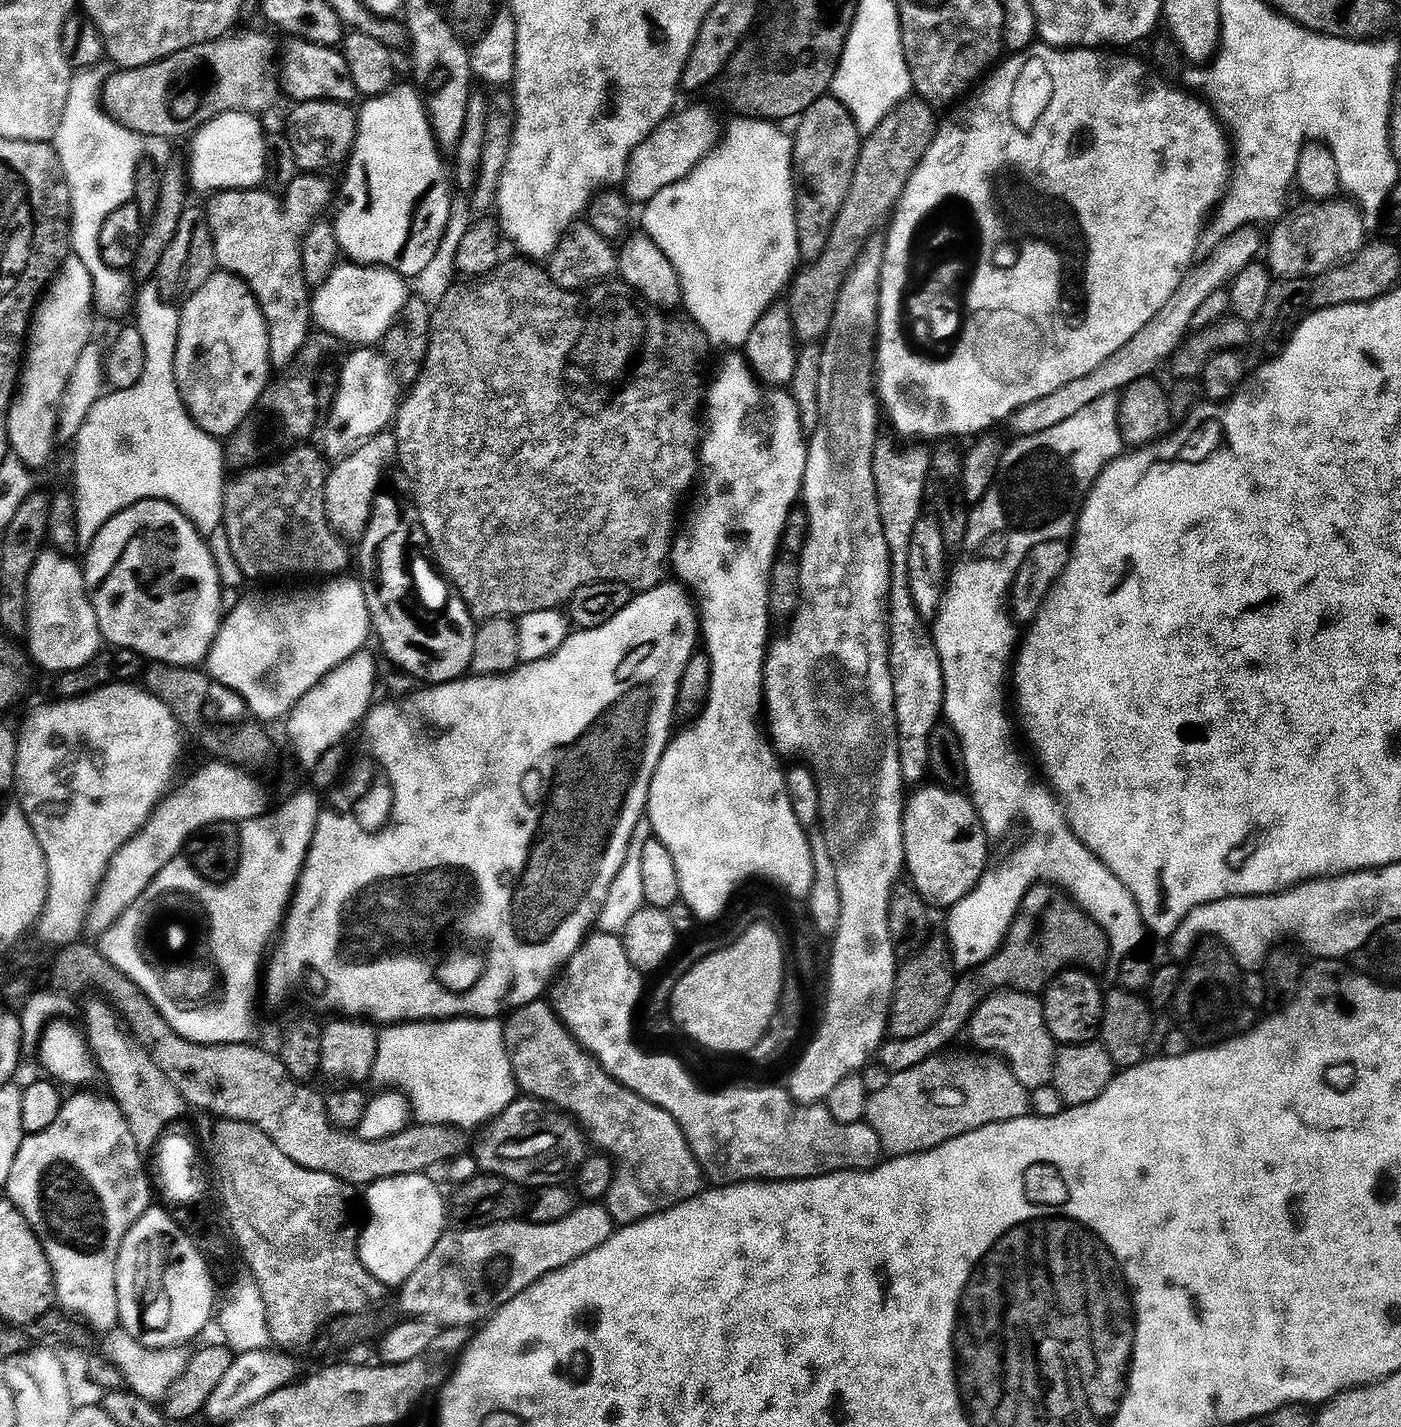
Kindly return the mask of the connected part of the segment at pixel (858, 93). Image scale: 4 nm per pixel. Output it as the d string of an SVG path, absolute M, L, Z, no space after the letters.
M882 18L871 23L855 19L843 48L829 93L850 112L861 137L869 137L893 110L913 95L914 84L903 46L903 34L898 35L898 48L888 44L888 24Z

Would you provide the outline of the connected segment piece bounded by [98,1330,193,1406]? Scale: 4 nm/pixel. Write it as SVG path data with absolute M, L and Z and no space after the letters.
M114 1330L103 1338L101 1346L98 1347L98 1353L120 1371L125 1387L129 1391L160 1406L167 1397L168 1399L171 1397L176 1384L189 1368L193 1353L185 1345L167 1345L165 1348L151 1347L148 1348L124 1330Z

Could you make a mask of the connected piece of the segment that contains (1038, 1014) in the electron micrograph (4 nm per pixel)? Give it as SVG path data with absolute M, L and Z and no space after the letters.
M1015 990L988 995L972 1016L971 1032L974 1043L981 1044L984 1048L1001 1048L1005 1052L1003 1055L1014 1069L1021 1085L1029 1084L1032 1088L1040 1088L1051 1081L1058 1045L1046 1026L1046 1014L1039 995Z

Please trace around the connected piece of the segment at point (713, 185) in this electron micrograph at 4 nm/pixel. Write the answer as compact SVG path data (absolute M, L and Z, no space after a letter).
M759 118L756 120L754 126L745 129L745 132L738 123L732 124L730 138L722 148L717 148L712 154L703 157L688 177L678 183L668 185L658 195L654 196L644 208L646 212L642 216L643 226L641 227L646 235L654 241L656 246L664 252L668 260L670 260L670 264L674 266L674 270L676 270L676 274L679 276L680 285L683 287L682 304L685 313L707 334L711 347L714 348L726 345L724 347L736 350L745 347L750 334L752 334L752 330L756 328L756 324L763 319L770 307L777 303L777 300L781 297L779 295L781 293L783 295L787 291L787 288L791 285L800 268L799 261L795 255L793 257L784 257L790 248L786 244L780 244L780 230L768 219L768 208L776 207L780 200L780 176L774 172L776 163L786 158L786 155L780 152L780 148L776 148L776 134L773 131L775 127L773 121Z

